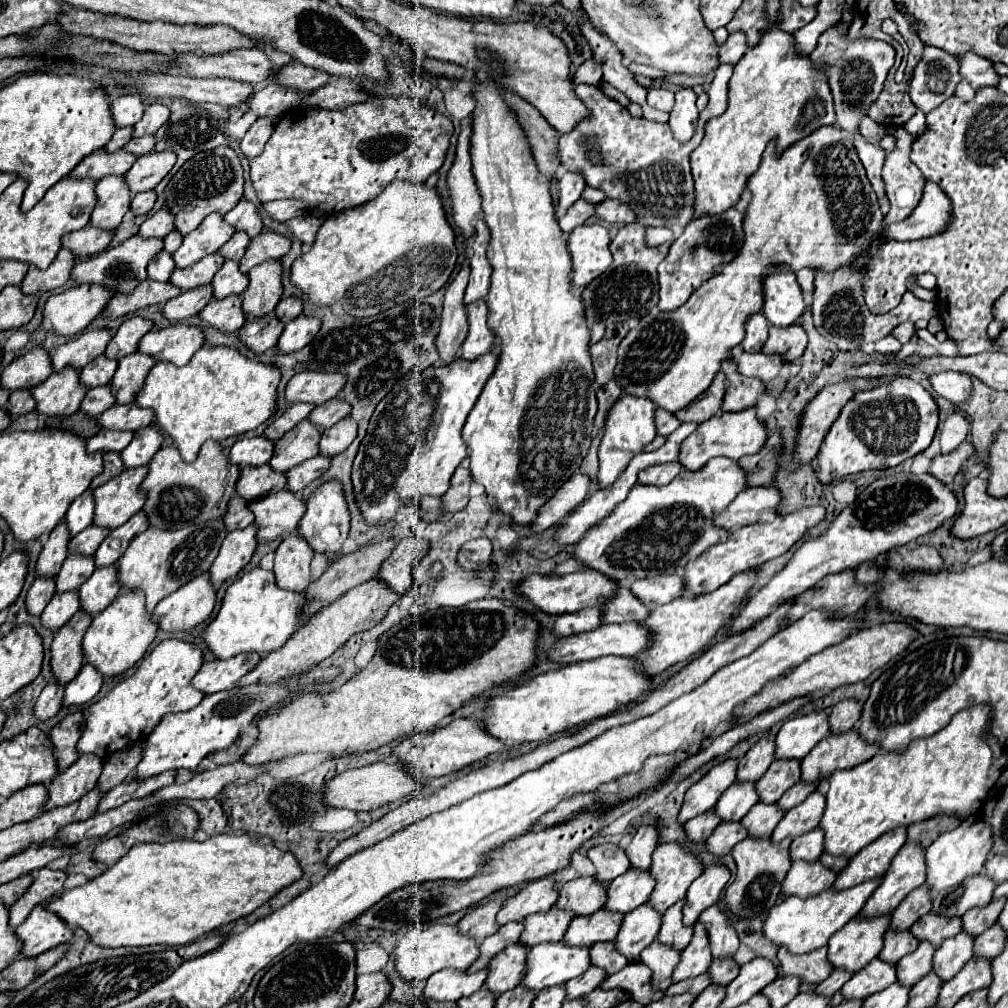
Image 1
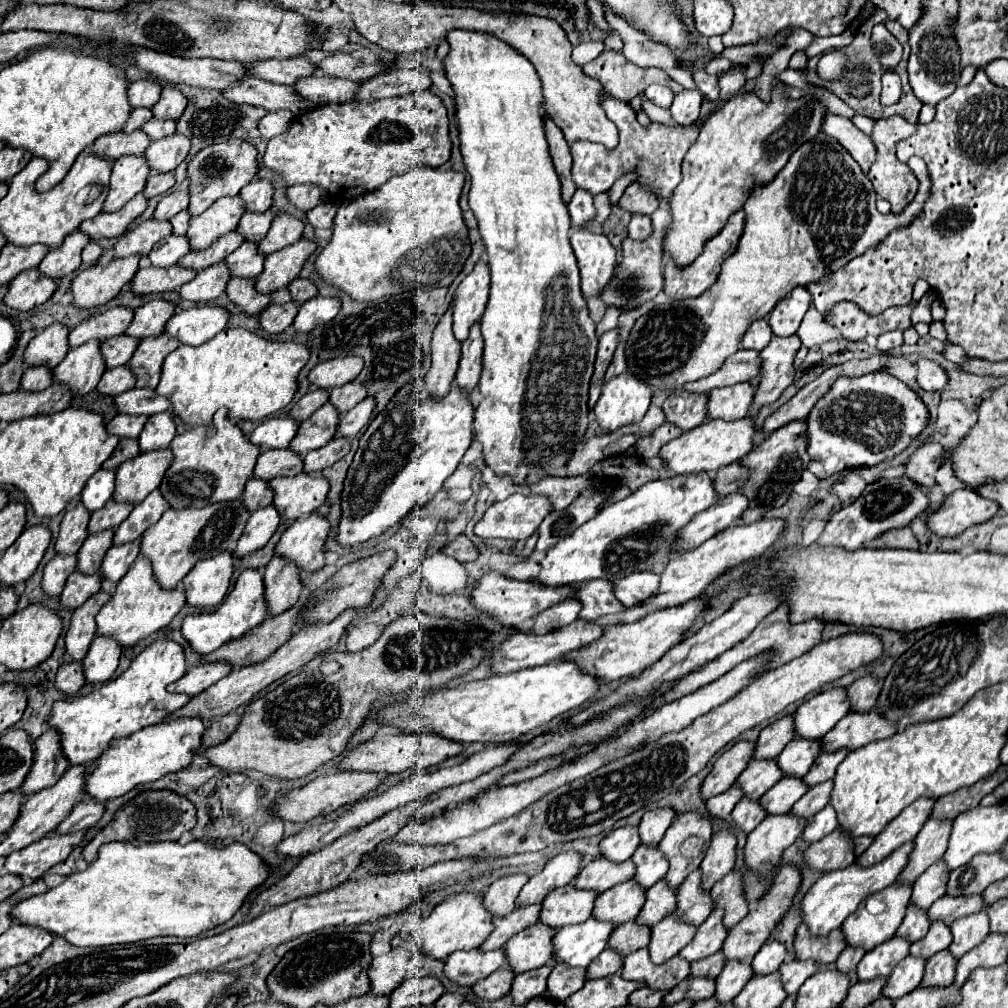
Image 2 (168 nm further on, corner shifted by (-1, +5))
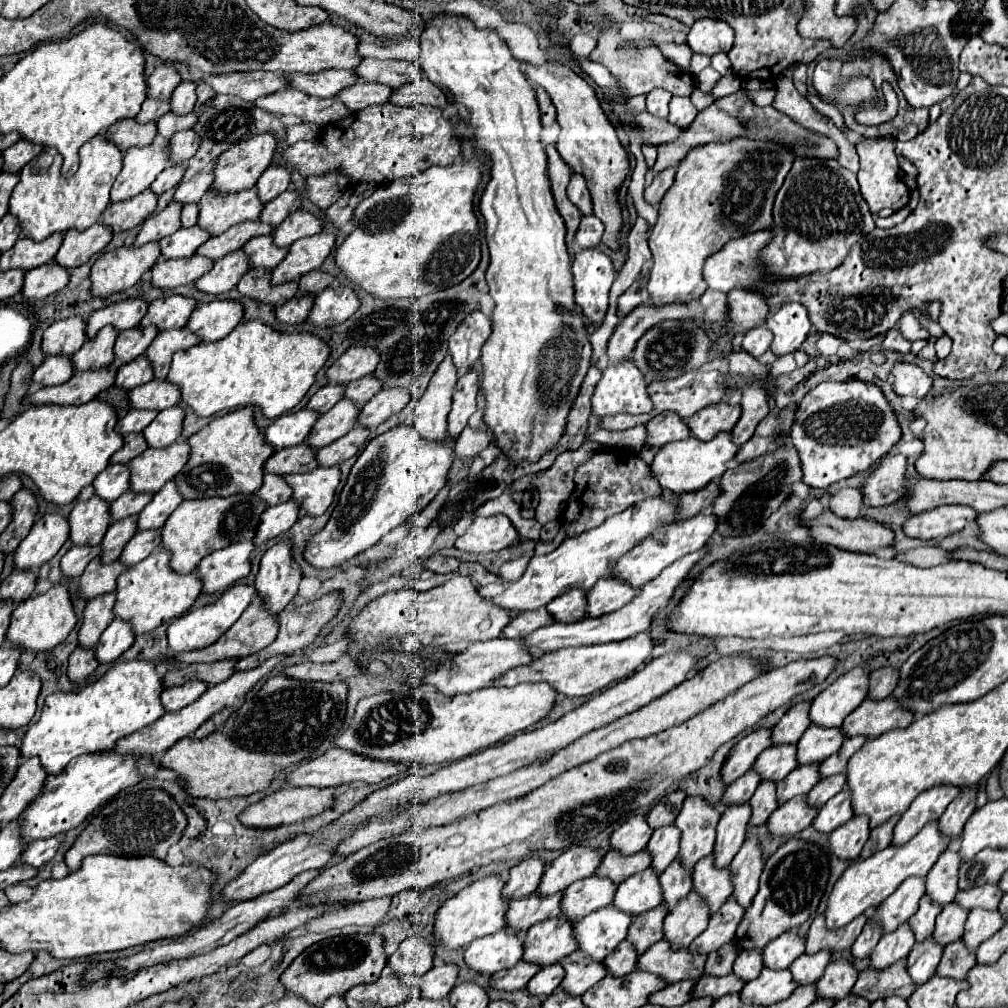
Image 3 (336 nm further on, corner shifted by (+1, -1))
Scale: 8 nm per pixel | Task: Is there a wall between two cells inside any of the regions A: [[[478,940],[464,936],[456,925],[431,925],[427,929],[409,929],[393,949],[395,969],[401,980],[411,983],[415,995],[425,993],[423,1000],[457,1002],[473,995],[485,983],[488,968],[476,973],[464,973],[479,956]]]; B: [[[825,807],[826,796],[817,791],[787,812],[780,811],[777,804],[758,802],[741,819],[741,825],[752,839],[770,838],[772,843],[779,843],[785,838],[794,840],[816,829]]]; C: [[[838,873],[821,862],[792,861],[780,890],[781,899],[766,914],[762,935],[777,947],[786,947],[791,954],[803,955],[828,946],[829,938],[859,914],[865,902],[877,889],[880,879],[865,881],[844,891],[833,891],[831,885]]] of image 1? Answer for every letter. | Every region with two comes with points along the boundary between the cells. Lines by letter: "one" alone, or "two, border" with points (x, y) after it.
A: two, border (463, 971), (443, 968), (422, 981), (416, 980), (411, 983)
B: two, border (784, 812), (772, 830), (770, 838)
C: two, border (829, 888), (827, 887), (817, 894), (806, 898), (794, 895), (781, 897)

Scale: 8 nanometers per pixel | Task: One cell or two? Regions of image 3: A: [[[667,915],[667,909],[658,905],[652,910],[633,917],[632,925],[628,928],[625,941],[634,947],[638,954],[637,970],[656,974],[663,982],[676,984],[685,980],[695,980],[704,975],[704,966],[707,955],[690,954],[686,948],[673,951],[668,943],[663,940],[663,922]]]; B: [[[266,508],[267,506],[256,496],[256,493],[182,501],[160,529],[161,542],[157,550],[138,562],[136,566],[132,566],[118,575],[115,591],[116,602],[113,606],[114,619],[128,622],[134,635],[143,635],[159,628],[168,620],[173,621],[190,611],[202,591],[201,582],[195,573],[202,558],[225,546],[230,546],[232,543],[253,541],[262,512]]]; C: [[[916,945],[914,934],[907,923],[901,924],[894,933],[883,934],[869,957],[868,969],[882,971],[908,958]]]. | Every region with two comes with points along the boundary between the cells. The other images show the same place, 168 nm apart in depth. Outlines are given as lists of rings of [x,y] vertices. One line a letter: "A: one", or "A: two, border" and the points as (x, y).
A: two, border (662, 939), (654, 942), (638, 956)
B: two, border (159, 546), (168, 554), (169, 567), (175, 573), (194, 573)
C: one

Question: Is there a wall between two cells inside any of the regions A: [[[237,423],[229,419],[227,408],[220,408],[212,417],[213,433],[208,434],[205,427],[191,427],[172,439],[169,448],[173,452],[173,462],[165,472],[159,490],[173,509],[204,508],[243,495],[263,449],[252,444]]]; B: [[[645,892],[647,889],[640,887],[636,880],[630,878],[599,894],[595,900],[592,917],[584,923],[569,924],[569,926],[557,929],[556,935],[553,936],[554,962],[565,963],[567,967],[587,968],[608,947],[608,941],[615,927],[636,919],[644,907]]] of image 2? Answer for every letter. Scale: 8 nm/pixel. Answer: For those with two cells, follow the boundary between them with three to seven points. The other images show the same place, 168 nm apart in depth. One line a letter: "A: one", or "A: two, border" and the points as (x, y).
A: one
B: two, border (592, 917), (595, 916), (600, 920), (607, 920), (615, 926)

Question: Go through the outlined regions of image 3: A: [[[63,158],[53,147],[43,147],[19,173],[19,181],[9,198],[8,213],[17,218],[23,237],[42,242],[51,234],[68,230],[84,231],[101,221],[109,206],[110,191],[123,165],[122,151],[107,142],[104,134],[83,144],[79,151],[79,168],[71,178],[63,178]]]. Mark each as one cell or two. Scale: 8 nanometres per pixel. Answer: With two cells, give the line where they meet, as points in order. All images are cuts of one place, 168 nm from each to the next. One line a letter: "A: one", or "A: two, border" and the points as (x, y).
A: one

